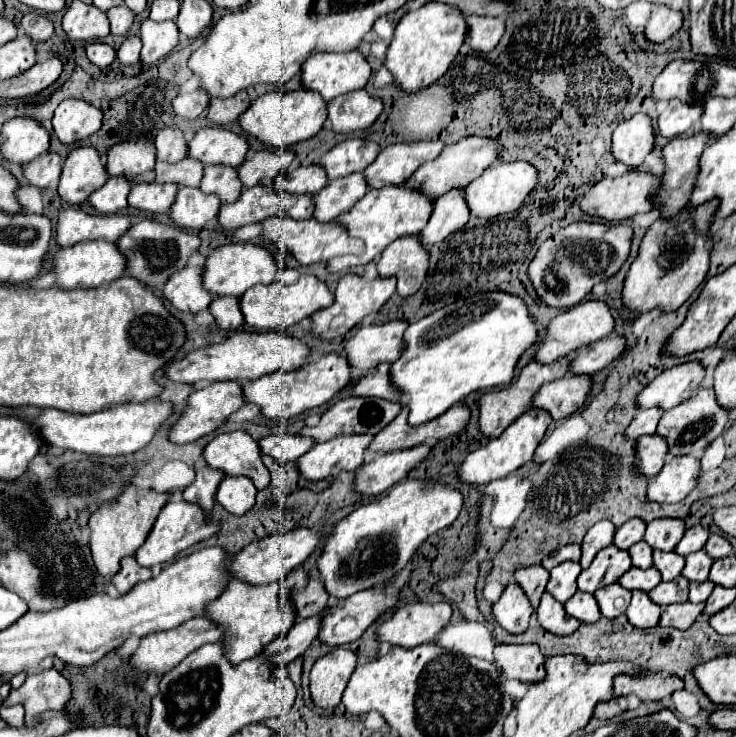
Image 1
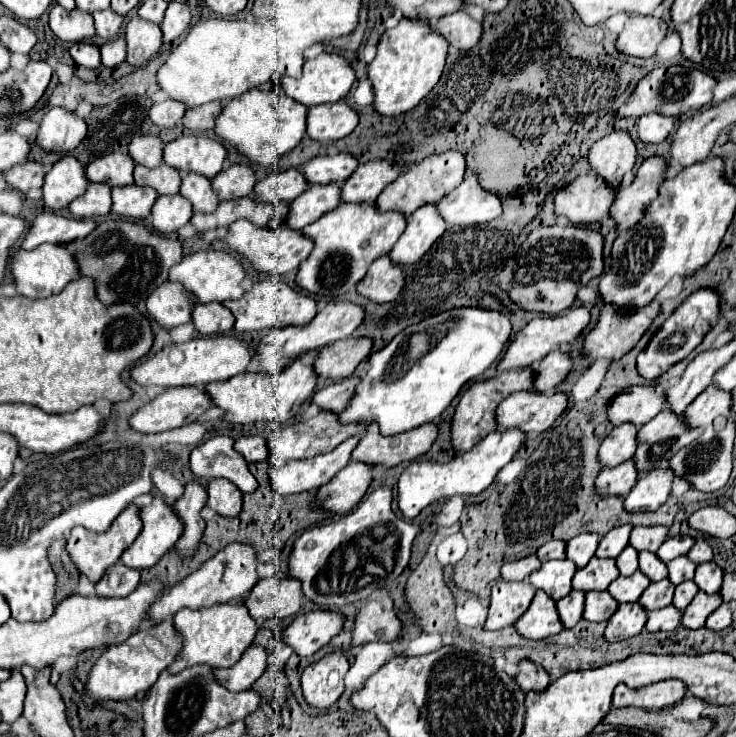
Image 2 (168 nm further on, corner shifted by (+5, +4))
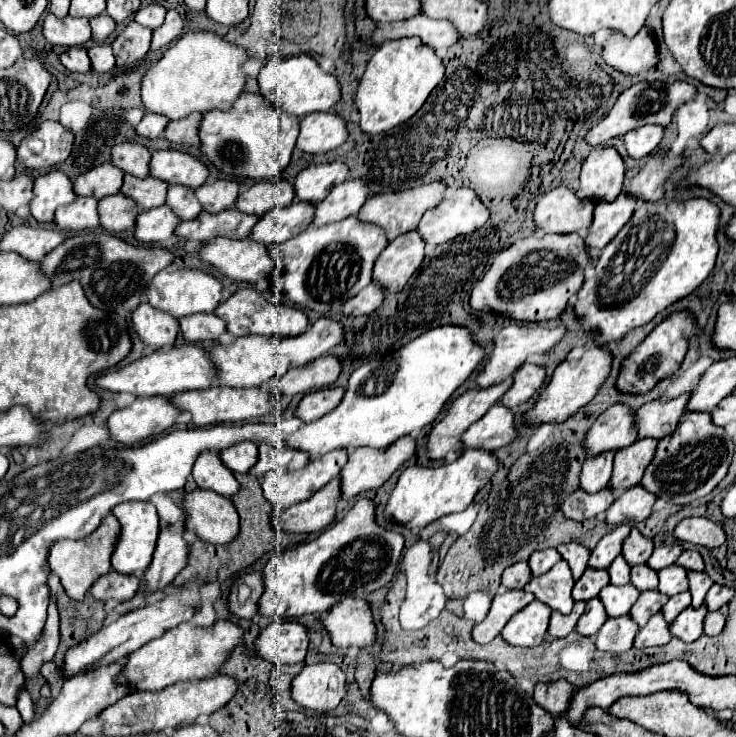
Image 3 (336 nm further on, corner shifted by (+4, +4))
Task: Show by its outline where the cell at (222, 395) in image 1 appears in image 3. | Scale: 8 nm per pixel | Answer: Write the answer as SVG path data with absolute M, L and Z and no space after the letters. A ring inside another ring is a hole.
M167 397L135 399L125 409L111 413L107 419L109 437L129 447L173 427L179 413L181 411L175 409Z

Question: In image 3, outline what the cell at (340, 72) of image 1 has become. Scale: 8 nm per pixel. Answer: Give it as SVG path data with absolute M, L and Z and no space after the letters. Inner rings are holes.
M295 55L285 59L272 57L261 67L259 77L259 93L279 111L305 117L315 111L329 111L339 101L339 83L333 75L319 69L319 65L309 55Z

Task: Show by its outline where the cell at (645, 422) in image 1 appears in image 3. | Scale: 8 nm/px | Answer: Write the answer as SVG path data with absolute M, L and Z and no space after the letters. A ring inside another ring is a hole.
M603 453L603 457L591 457L591 461L583 463L579 475L579 487L585 493L597 493L607 487L613 469L613 455L615 453Z

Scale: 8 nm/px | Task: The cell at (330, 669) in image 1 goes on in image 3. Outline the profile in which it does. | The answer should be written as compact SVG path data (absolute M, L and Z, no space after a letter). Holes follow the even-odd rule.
M335 663L305 665L291 681L291 699L311 711L333 711L345 697L345 673Z

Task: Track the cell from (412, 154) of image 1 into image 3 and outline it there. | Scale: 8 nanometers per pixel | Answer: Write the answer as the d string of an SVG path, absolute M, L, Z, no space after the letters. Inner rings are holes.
M345 181L331 189L331 193L317 205L313 225L329 225L335 221L343 221L345 217L357 215L367 199L367 185L363 181Z

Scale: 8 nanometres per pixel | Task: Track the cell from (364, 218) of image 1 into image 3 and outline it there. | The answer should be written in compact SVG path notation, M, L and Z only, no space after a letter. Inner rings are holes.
M347 217L335 225L307 227L301 235L267 247L267 253L279 267L271 277L271 291L285 295L291 303L299 307L313 309L321 315L333 317L341 311L341 305L355 297L363 287L371 283L371 269L375 257L387 247L387 237L383 229L367 223L359 223L357 217Z

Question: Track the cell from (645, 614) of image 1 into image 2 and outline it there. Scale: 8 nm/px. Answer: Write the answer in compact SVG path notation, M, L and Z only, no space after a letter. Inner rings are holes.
M622 603L606 627L608 641L622 641L638 635L648 621L648 611L640 603Z

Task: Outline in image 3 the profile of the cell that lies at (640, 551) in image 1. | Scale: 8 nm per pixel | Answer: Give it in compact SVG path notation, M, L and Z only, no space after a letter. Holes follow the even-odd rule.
M617 555L615 557L615 561L609 565L609 583L611 585L627 585L629 583L629 565L623 561L623 557L621 555Z

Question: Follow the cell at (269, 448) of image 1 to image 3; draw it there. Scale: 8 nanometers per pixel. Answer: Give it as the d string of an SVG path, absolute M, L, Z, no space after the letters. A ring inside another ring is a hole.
M251 443L235 445L231 449L225 449L219 457L221 457L223 465L227 465L229 471L247 473L257 461L257 445L251 445Z

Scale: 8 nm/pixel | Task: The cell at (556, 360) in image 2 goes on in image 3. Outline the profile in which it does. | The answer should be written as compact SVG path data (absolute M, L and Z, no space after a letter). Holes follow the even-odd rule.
M523 363L511 377L513 385L507 389L507 393L501 397L499 403L509 409L515 409L525 401L529 401L537 393L537 389L541 389L545 381L545 369L533 363Z

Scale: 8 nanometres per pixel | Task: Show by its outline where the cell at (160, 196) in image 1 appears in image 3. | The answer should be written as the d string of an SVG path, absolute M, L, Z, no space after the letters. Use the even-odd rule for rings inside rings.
M109 195L105 199L99 199L97 203L99 213L99 227L107 233L121 233L135 227L135 217L139 213L139 207L133 201L125 201L125 197Z

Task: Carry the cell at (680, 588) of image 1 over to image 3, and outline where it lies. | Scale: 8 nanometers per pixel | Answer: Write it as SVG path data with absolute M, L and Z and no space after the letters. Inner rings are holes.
M643 591L639 595L639 599L635 601L635 605L631 607L629 611L629 617L639 625L639 627L645 627L645 623L649 621L651 615L655 615L665 603L667 603L669 597L663 597L659 591Z

